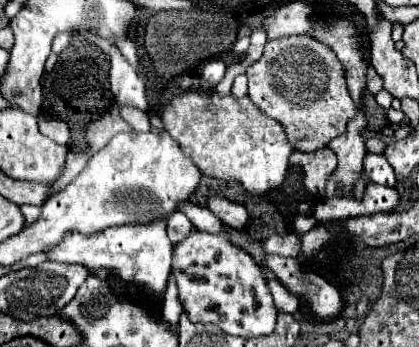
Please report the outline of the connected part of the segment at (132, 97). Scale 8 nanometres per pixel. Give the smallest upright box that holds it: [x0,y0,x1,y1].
[78,30,148,110]

